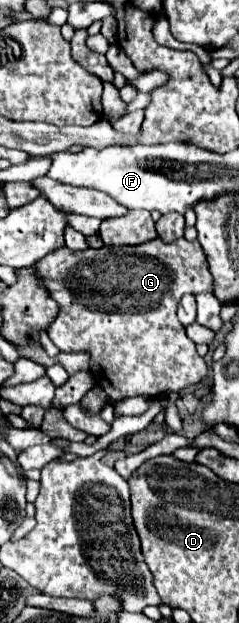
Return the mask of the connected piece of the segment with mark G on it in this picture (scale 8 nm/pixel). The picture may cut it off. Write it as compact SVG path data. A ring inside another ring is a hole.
M159 237L153 239L153 241L147 241L147 243L141 243L141 245L127 245L127 247L117 247L117 245L103 245L101 249L83 249L83 251L71 251L67 245L51 251L49 255L45 255L41 261L37 261L35 265L35 271L37 271L37 277L39 277L39 285L57 301L59 305L59 313L57 317L53 319L53 323L49 325L47 333L51 337L51 341L57 345L59 351L89 351L93 355L93 363L97 367L97 375L95 375L95 383L105 389L107 393L107 399L109 403L115 403L115 401L121 401L125 397L135 397L135 395L151 395L151 397L157 397L157 395L163 395L167 389L169 391L179 391L179 389L185 389L189 385L195 385L199 383L205 375L207 375L207 365L203 361L201 355L197 355L197 349L195 349L195 343L185 335L185 327L181 327L179 319L177 319L177 305L181 301L181 297L185 293L191 293L191 295L199 295L199 293L213 293L213 275L209 271L209 261L205 259L205 253L199 245L199 241L187 241L185 237L181 239L175 239L173 243L165 243L161 241Z

